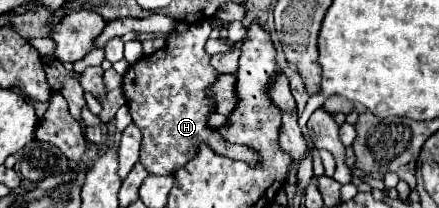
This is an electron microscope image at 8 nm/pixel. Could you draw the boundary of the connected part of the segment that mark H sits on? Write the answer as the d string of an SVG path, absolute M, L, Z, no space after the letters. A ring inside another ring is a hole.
M193 23L187 31L177 33L173 37L167 37L167 43L163 49L155 51L153 55L141 57L137 63L129 65L127 73L123 75L123 95L127 99L129 113L133 117L133 125L139 127L143 141L141 141L141 159L139 163L151 173L151 175L171 175L179 167L183 167L189 159L193 159L201 145L211 147L217 155L233 157L241 161L253 161L253 153L241 145L229 145L217 129L209 127L209 115L215 113L213 95L207 91L219 77L219 71L215 71L209 63L211 55L205 51L205 41L209 39L211 25L205 23Z

